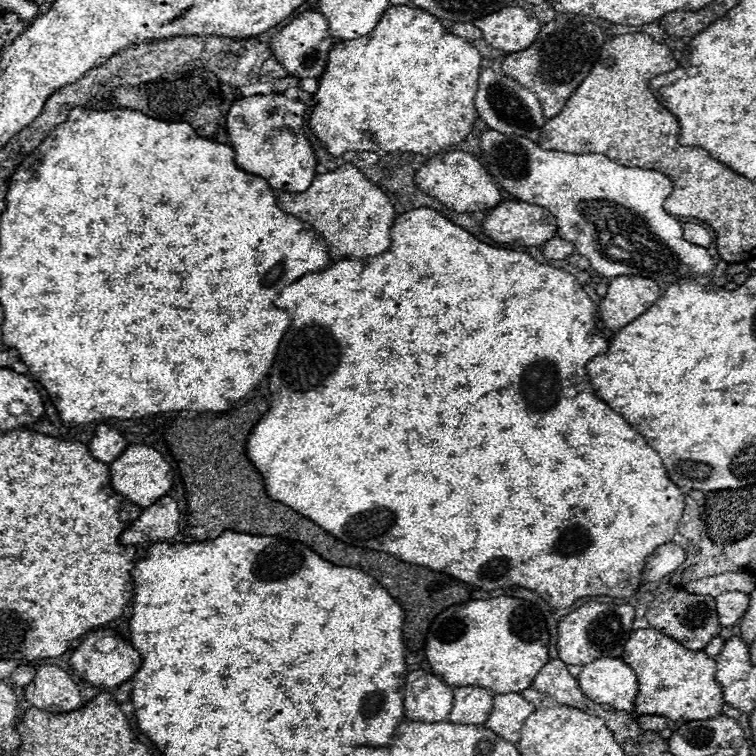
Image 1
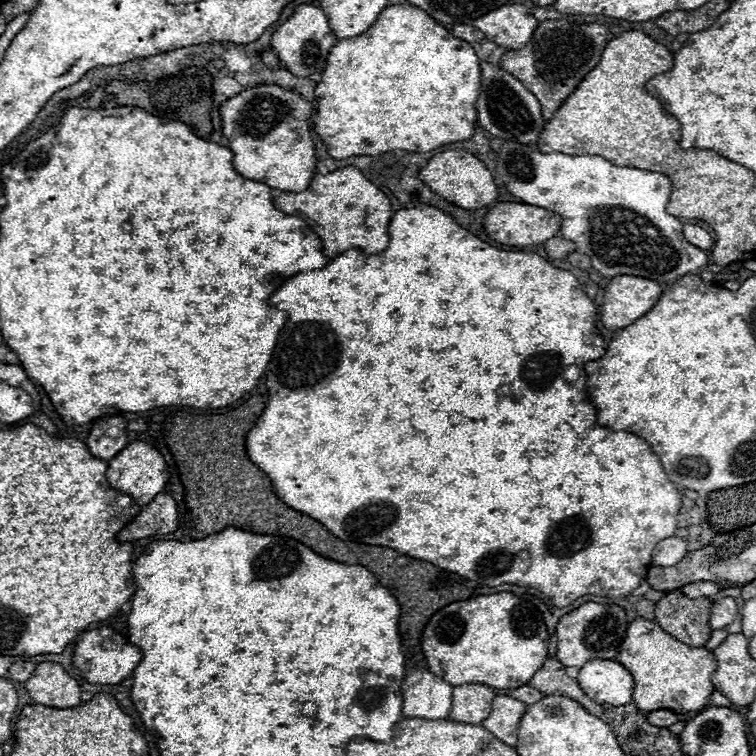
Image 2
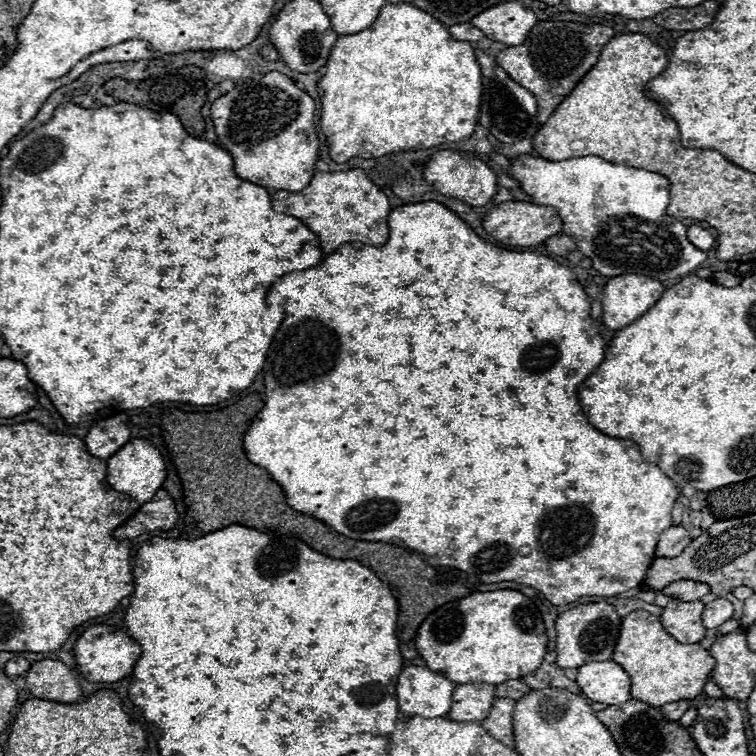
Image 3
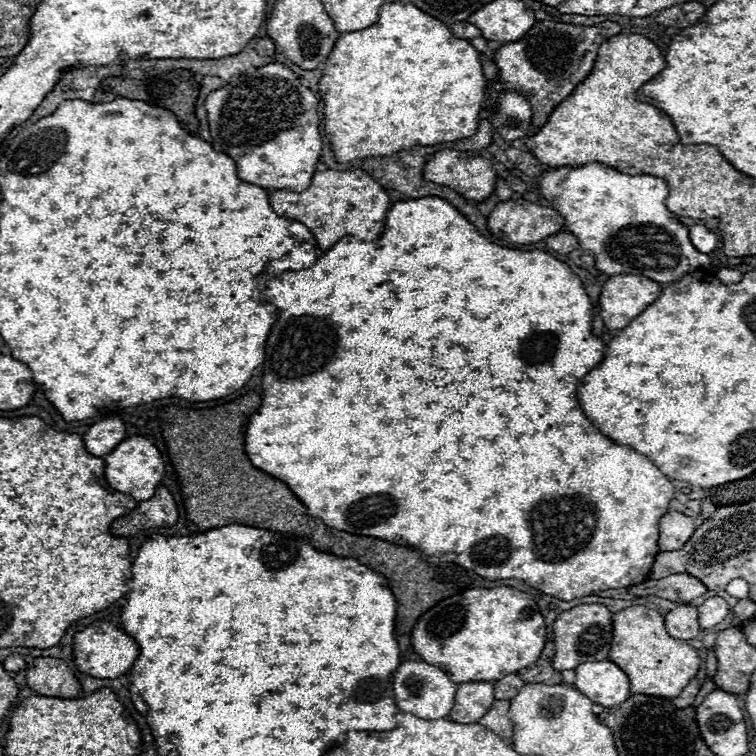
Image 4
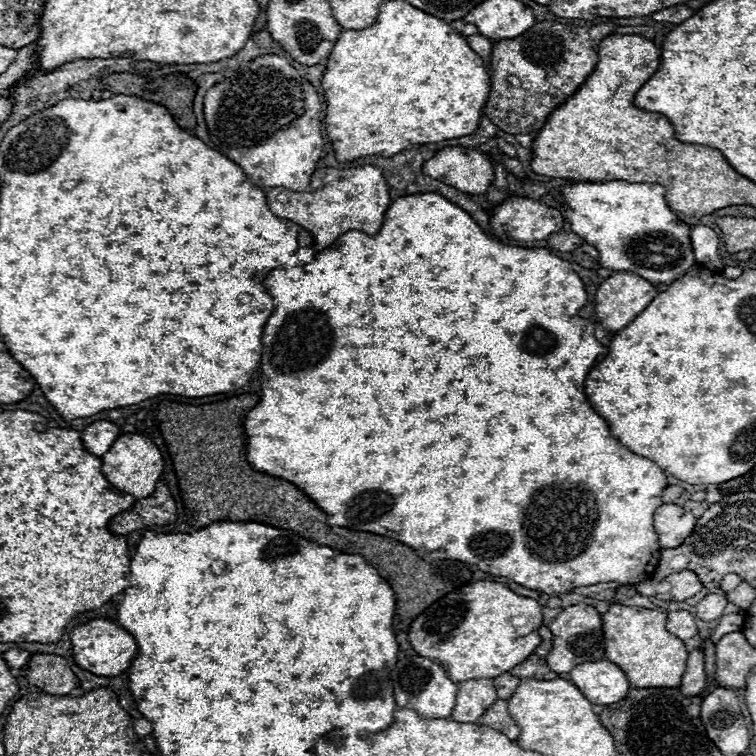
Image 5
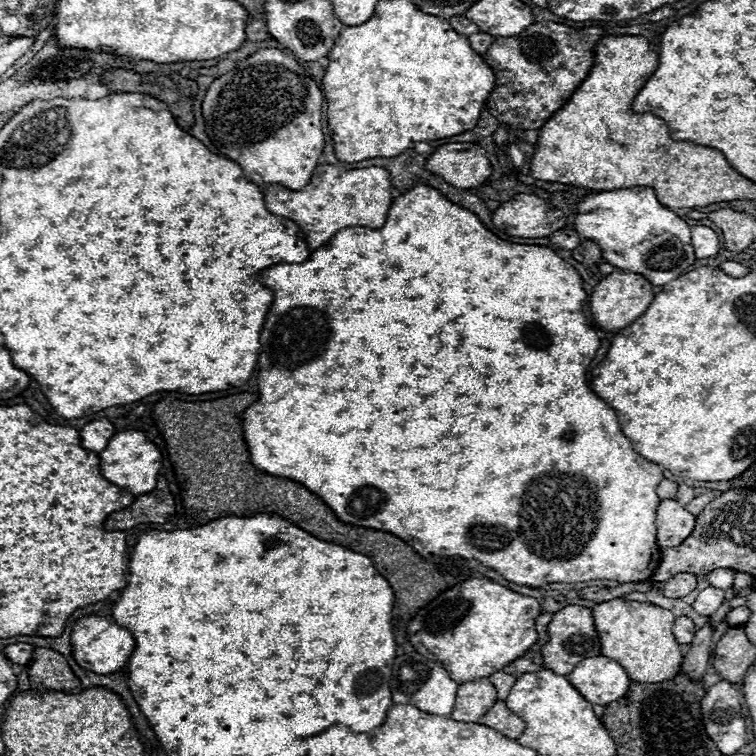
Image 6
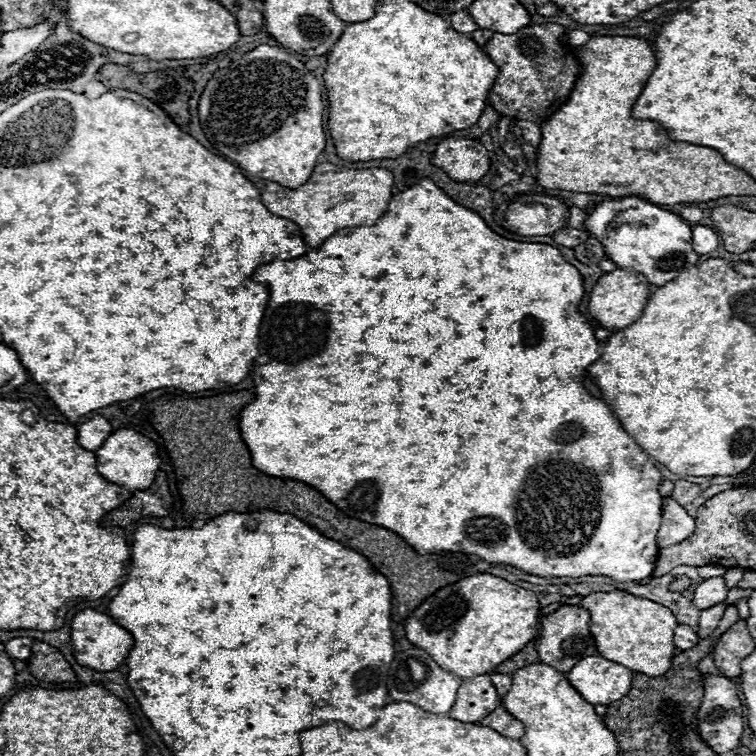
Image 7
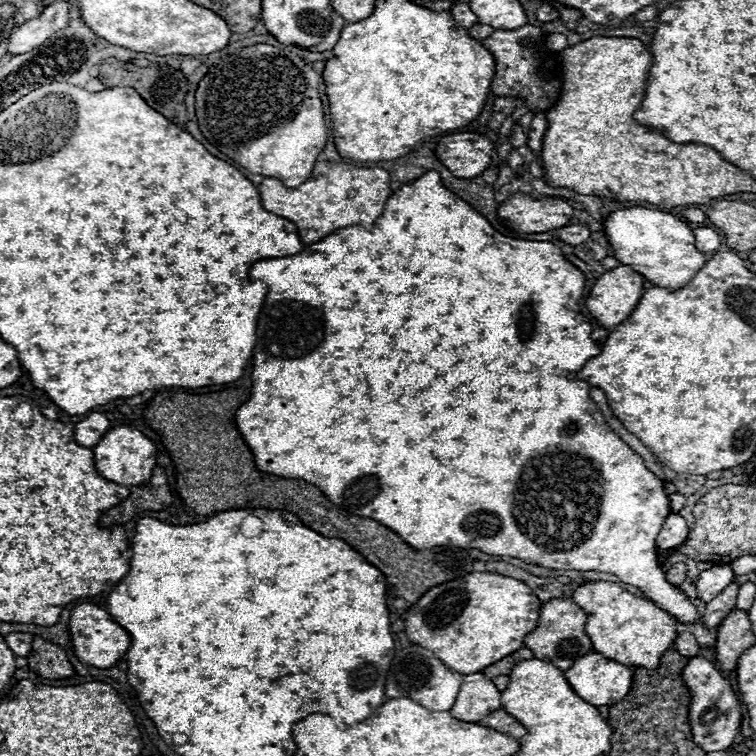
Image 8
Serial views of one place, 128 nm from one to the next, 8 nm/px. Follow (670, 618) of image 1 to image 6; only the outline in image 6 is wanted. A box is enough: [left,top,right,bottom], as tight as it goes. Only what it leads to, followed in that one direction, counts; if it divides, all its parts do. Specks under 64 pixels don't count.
[672,616,696,644]

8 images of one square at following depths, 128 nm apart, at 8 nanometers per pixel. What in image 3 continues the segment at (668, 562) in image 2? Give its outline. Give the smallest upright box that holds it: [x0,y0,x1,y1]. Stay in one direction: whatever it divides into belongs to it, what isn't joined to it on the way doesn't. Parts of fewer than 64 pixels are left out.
[656,526,690,558]

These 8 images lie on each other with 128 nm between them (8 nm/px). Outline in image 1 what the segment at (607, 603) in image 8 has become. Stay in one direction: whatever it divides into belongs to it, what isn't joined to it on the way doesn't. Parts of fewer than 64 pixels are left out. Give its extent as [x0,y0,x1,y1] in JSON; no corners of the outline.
[622,628,724,720]

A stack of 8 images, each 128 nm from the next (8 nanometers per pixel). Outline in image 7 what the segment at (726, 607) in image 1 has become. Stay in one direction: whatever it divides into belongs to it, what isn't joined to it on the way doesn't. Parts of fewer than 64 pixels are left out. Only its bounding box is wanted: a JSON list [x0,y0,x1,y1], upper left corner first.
[692,578,728,610]

